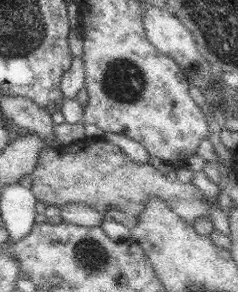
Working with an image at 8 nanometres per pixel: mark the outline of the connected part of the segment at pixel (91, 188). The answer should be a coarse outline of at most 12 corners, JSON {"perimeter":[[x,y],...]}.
{"perimeter":[[103,138],[43,146],[28,189],[137,217],[148,194],[187,225],[210,217],[191,182],[169,181]]}

